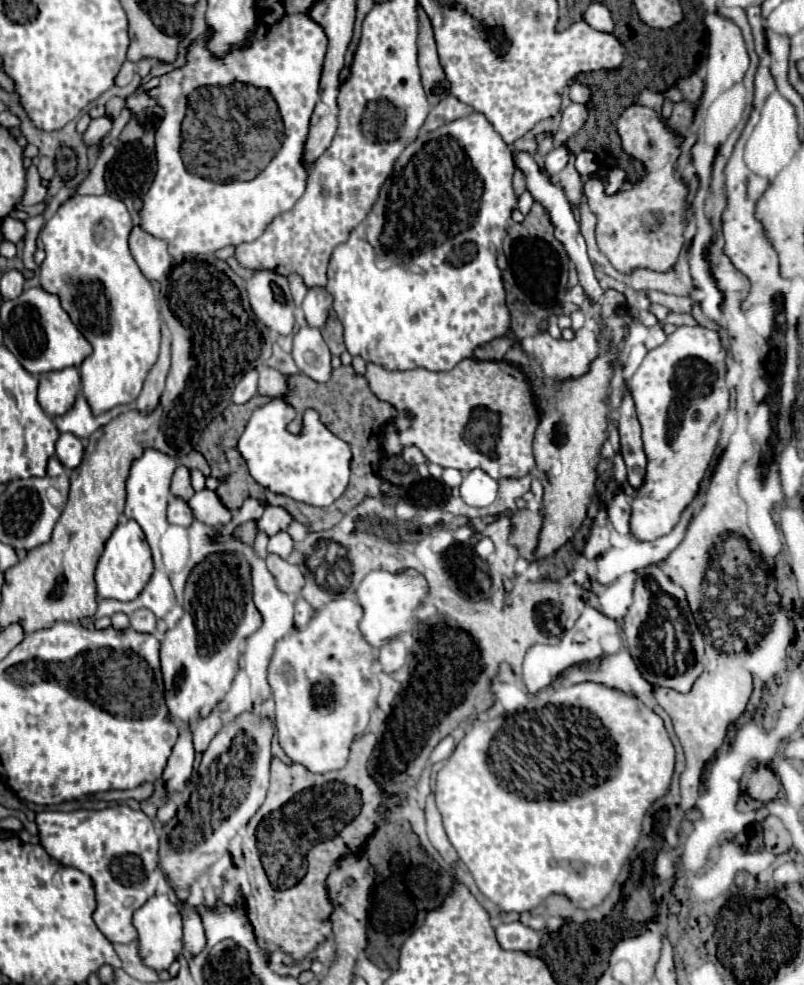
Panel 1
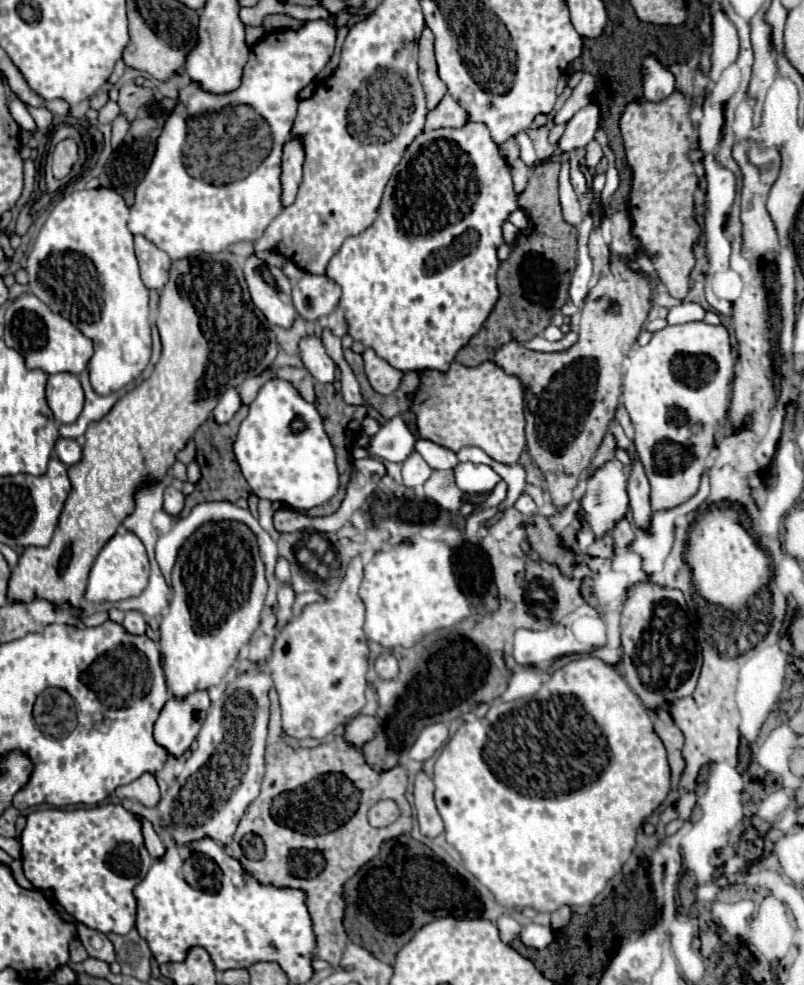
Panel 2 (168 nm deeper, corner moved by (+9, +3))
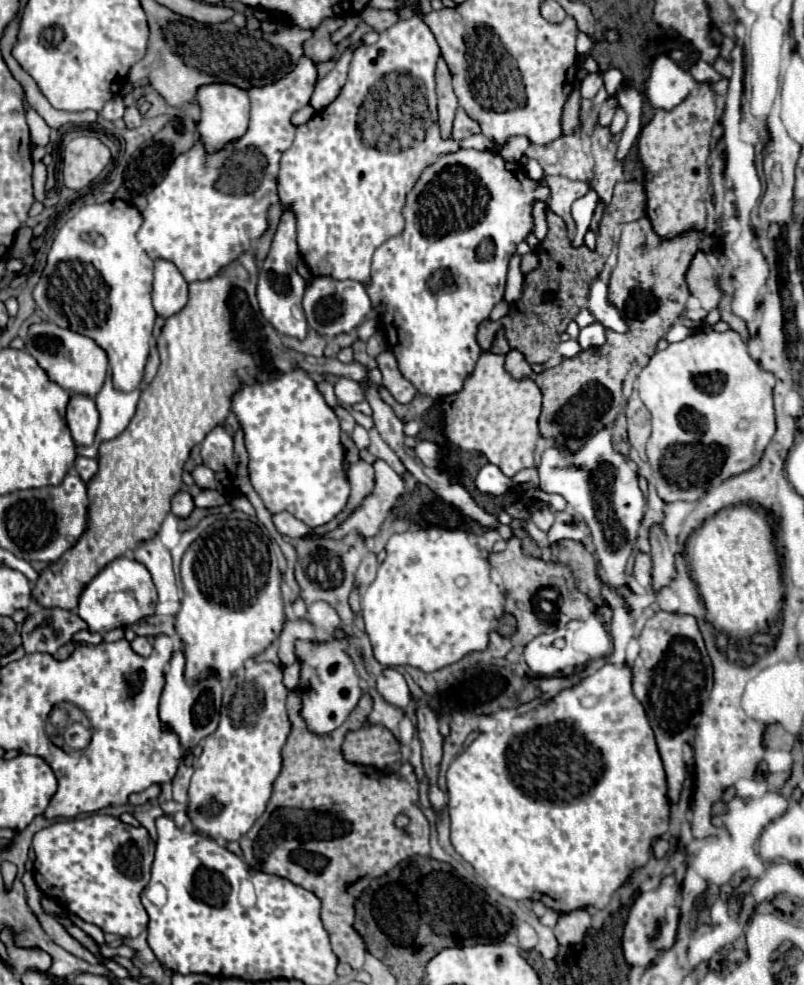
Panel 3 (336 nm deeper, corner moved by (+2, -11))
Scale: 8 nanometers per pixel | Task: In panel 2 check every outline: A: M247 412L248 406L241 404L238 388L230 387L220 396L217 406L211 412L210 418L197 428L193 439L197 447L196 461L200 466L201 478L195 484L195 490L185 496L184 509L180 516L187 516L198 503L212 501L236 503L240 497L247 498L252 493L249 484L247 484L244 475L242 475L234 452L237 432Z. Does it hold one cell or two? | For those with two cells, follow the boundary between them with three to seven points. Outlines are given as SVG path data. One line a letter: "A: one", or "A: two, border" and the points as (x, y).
A: two, border (242, 405), (226, 423), (219, 424), (210, 418)

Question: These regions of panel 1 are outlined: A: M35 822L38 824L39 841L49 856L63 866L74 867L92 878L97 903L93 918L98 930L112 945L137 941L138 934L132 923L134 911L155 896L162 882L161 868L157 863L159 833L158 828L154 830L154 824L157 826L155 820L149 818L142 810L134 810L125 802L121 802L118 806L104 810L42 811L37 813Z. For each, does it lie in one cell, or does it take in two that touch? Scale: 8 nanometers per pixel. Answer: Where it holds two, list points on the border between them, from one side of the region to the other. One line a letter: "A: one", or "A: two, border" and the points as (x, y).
A: one

